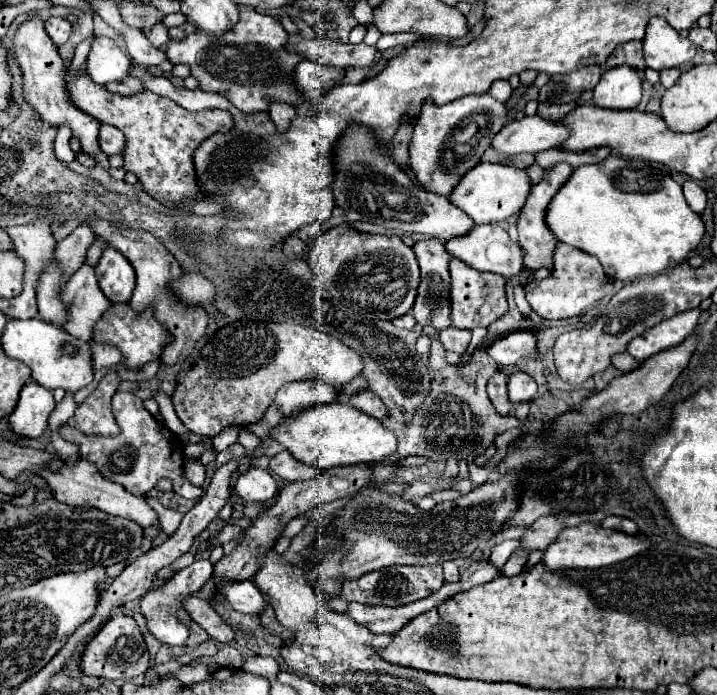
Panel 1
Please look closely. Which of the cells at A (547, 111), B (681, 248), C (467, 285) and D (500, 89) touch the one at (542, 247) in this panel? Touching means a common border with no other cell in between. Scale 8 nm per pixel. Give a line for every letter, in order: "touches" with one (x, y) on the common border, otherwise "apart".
A: apart
B: touches (547, 206)
C: apart
D: apart

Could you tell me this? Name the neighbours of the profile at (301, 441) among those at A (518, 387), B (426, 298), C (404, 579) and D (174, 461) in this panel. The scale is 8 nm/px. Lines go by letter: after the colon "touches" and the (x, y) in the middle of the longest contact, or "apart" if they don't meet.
A: apart
B: apart
C: apart
D: apart

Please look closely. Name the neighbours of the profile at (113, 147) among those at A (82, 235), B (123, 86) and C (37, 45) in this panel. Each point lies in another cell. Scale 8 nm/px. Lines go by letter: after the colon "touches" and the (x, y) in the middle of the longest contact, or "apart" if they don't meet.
A: apart
B: apart
C: touches (97, 137)

